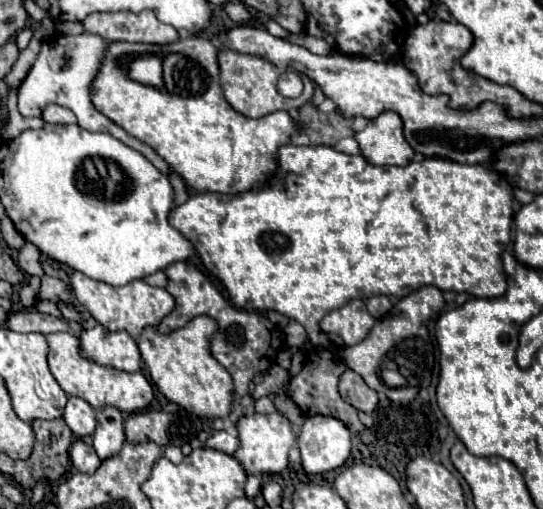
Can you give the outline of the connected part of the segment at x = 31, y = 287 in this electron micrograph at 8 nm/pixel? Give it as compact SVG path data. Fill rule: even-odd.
M30 277L30 281L20 289L20 305L22 305L22 307L32 307L32 305L38 301L40 286L40 277Z

